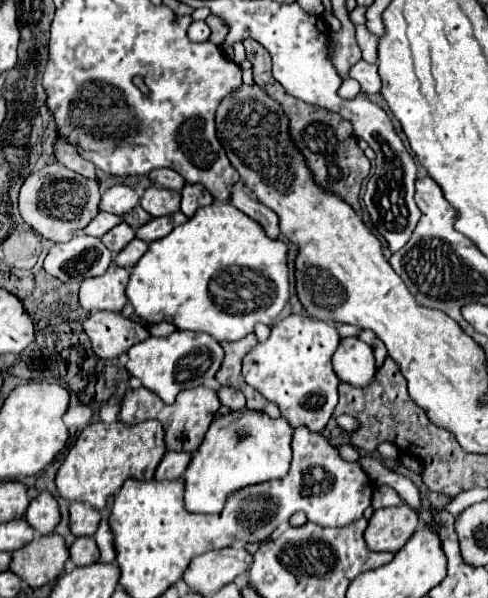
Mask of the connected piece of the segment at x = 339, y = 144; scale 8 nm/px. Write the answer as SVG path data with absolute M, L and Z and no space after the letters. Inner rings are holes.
M246 39L242 43L246 47L246 57L254 65L252 71L254 71L256 85L260 85L266 93L270 93L274 101L280 101L290 121L290 129L288 129L290 139L294 141L294 145L298 145L298 151L304 155L306 165L312 171L314 183L318 183L318 187L322 187L324 191L330 191L340 199L344 199L356 213L362 213L358 195L360 195L362 181L370 173L370 161L364 155L364 151L358 147L350 121L338 117L338 113L330 113L328 109L318 109L318 105L306 105L306 101L298 101L296 97L290 97L282 89L282 85L278 85L272 77L272 59L270 53L266 53L266 47L258 45L258 41L254 39Z

